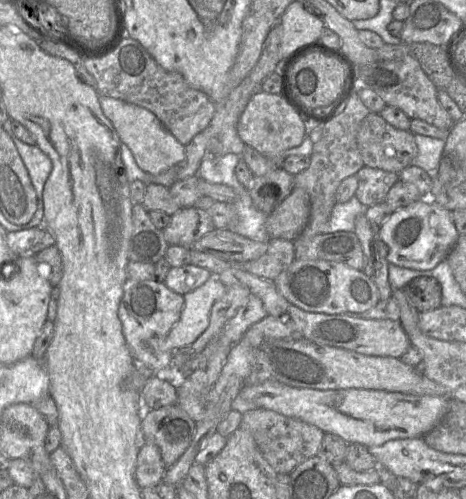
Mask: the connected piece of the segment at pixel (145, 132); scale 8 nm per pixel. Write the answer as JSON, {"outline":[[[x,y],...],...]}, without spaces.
{"outline":[[[99,96],[99,101],[121,142],[128,146],[144,172],[158,175],[185,160],[185,146],[163,126],[155,114],[141,106],[107,96]]]}

